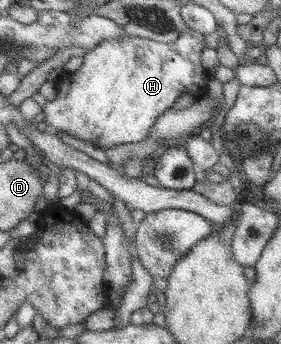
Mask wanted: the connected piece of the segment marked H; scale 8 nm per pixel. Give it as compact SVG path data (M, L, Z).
M190 29L166 44L125 35L119 39L100 41L92 50L83 53L82 64L78 69L60 75L54 85L56 97L44 103L39 119L46 121L50 133L64 131L74 139L92 143L102 150L122 143L141 142L148 137L156 117L172 107L183 91L194 98L206 95L210 76L199 62L202 49L205 49L203 35Z

